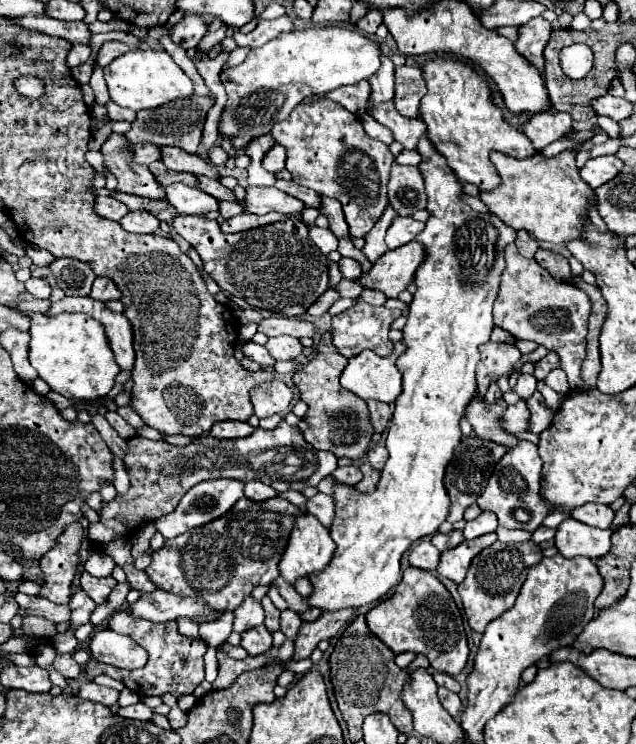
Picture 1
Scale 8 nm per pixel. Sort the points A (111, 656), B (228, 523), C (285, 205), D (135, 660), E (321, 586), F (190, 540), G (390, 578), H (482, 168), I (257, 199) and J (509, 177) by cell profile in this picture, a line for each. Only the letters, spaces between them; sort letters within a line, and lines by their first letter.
A D
B F
C I
E G
H
J

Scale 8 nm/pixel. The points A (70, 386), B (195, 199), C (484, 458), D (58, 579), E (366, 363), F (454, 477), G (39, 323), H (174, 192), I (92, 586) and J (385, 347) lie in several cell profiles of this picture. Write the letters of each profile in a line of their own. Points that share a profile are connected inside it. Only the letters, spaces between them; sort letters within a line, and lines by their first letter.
A G
B H
C F
D
E
I
J

